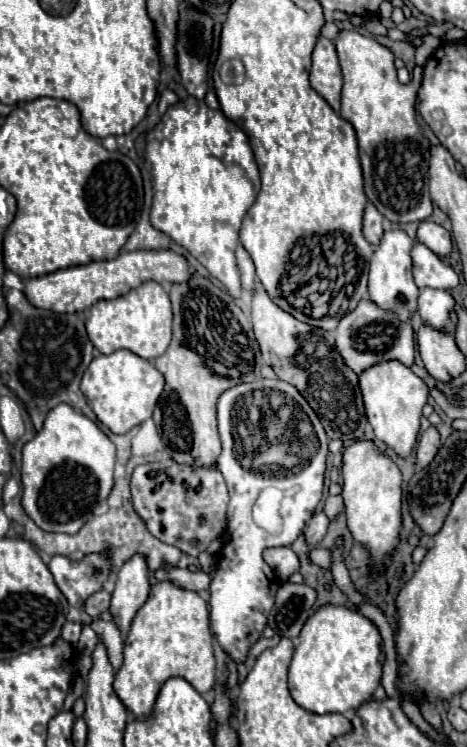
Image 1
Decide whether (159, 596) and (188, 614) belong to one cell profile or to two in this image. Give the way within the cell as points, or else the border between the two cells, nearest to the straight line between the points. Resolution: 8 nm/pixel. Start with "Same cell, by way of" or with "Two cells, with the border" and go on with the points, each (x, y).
Same cell, by way of (172, 593)

